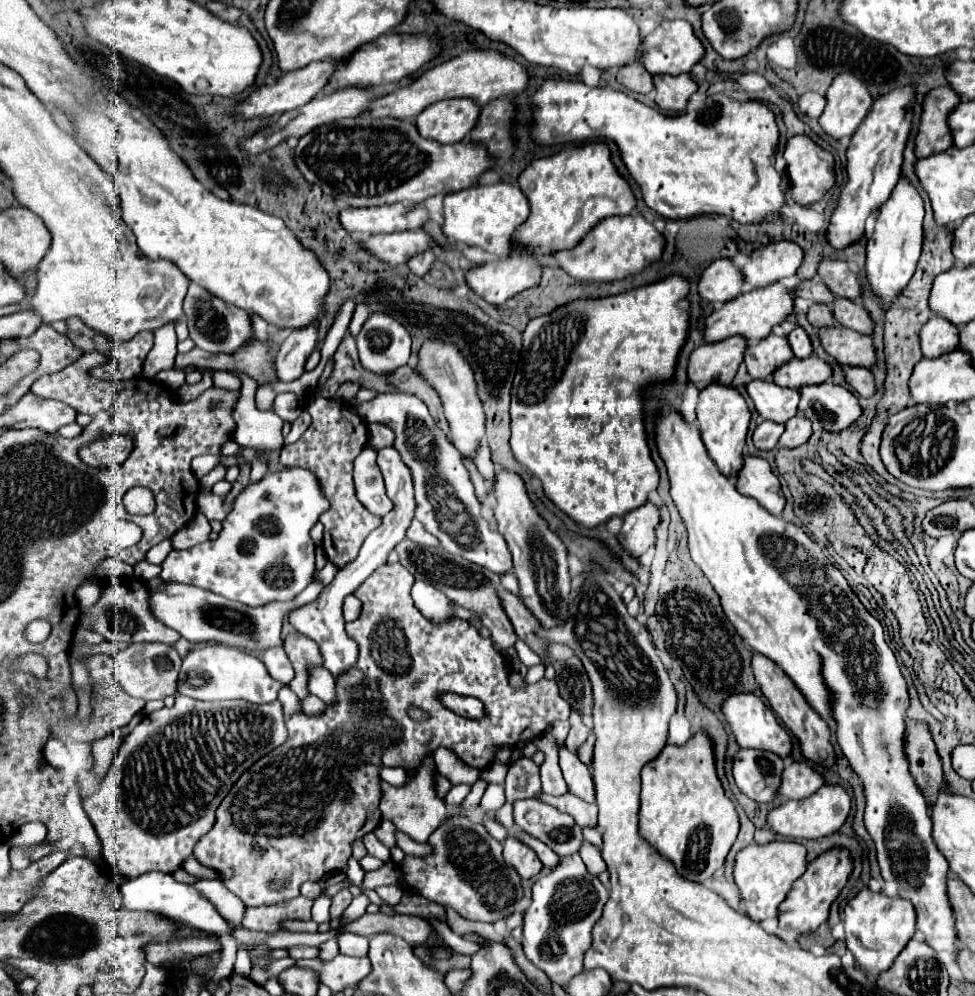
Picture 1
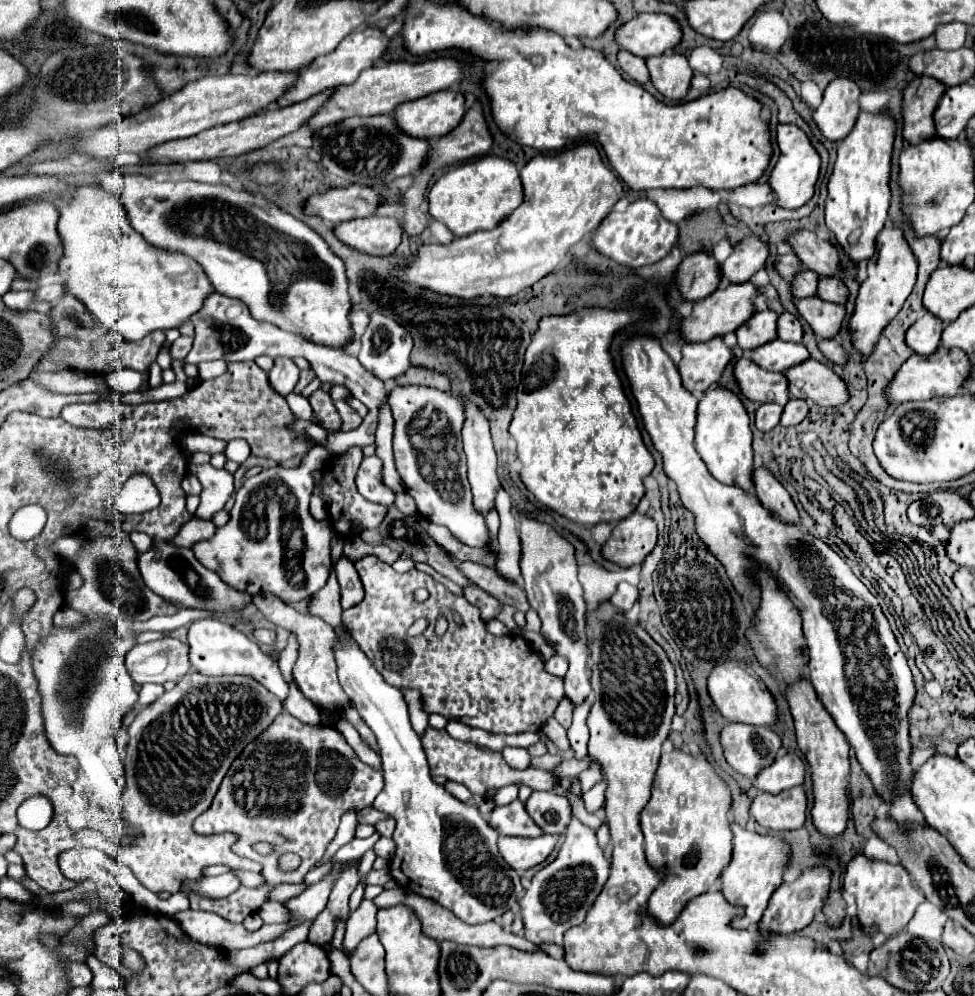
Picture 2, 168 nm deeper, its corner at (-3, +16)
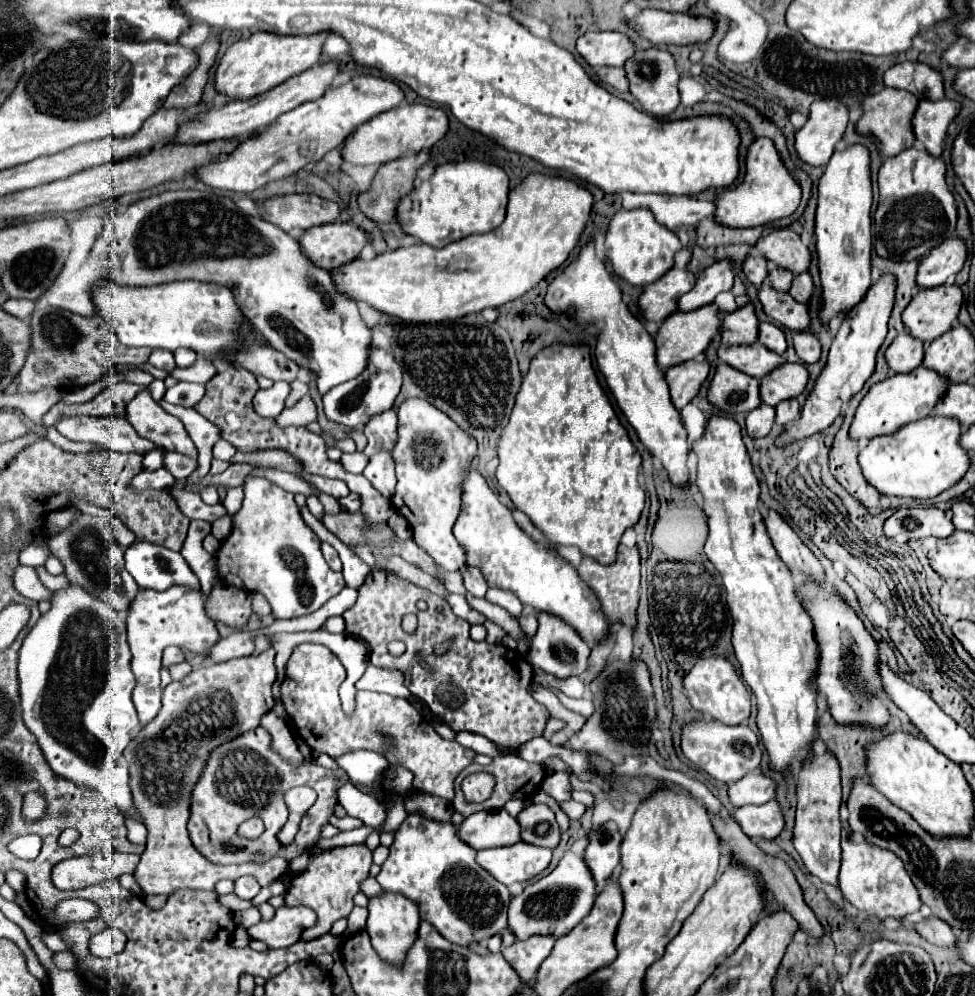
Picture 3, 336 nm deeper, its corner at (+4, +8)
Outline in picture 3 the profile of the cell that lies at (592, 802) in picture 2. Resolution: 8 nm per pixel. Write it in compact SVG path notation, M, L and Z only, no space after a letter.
M574 800L559 802L559 804L571 820L578 820L586 810L585 805L575 802Z

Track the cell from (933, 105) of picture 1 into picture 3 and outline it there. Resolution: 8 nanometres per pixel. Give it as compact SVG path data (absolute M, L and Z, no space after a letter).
M883 88L879 94L867 96L861 102L863 116L855 124L855 132L869 138L883 160L897 156L901 150L911 148L915 142L915 136L911 132L911 118L913 118L917 104L919 104L919 100L911 92L895 90L895 88Z

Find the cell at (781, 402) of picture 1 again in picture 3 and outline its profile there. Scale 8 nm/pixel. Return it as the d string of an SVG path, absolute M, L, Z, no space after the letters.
M719 362L707 392L707 400L723 414L751 412L761 404L759 380Z

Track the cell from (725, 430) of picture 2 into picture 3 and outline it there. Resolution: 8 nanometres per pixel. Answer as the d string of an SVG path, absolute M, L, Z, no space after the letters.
M711 416L705 434L695 442L693 452L699 458L697 468L697 488L703 496L703 510L707 514L709 538L705 542L705 554L713 566L723 576L727 588L727 604L733 618L733 648L741 664L741 674L745 684L753 690L757 698L757 718L755 724L761 732L763 746L769 754L769 768L775 772L789 772L793 762L799 764L807 760L813 744L817 740L817 666L819 648L813 630L813 620L797 596L797 580L785 568L779 558L769 534L765 530L759 512L759 484L753 474L749 454L741 440L741 428L735 420L723 416Z

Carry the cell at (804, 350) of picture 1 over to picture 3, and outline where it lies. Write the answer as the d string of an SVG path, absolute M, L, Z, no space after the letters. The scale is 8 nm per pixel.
M761 322L759 324L759 338L757 338L761 344L765 344L765 348L769 348L771 352L783 356L785 350L787 350L787 342L785 342L785 336L783 332L771 324L771 322Z

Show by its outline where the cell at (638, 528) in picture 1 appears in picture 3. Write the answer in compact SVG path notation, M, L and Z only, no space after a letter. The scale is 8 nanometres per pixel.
M619 546L617 552L617 564L611 564L609 568L603 568L601 564L589 560L587 556L581 560L581 564L577 566L577 574L581 576L581 580L585 580L599 596L601 600L601 608L605 612L605 616L609 618L609 622L613 624L623 624L631 630L635 630L637 626L637 604L639 604L639 552L637 548L627 548L627 546Z

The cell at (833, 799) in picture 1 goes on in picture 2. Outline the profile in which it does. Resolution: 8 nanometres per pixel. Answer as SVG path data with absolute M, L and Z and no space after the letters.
M796 786L778 794L762 792L754 798L752 818L770 830L796 830L806 822L808 798L804 786Z

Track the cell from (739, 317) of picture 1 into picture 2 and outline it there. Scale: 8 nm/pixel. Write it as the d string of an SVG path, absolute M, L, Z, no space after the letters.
M752 282L730 284L728 288L718 288L718 292L710 294L708 298L698 300L694 304L692 316L682 320L682 328L680 328L682 336L690 342L704 342L704 340L710 340L712 336L724 336L728 332L736 332L756 312L756 308L754 308L756 296L758 296L758 286Z

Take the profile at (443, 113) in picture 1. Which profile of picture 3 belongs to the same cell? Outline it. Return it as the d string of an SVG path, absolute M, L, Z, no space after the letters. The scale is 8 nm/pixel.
M405 104L389 112L381 112L369 122L357 126L353 134L343 142L341 158L343 162L353 166L373 166L373 164L381 166L401 158L407 152L421 152L435 146L435 142L445 136L447 128L449 124L443 110L425 104Z

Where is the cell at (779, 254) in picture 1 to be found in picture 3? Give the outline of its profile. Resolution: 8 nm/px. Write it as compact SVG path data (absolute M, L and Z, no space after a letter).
M731 260L715 262L709 268L705 268L697 276L695 286L685 296L679 298L677 310L687 312L687 310L701 308L705 304L711 304L713 298L719 292L731 290L731 286L733 286L733 266L731 266Z

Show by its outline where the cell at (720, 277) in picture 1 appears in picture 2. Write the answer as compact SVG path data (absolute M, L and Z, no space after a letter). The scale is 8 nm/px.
M696 252L678 264L678 288L686 300L700 300L716 292L722 272L712 254Z

